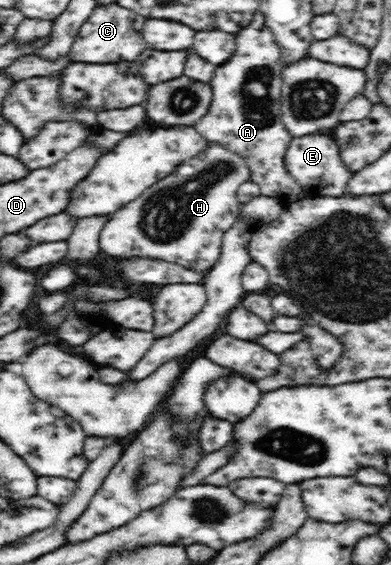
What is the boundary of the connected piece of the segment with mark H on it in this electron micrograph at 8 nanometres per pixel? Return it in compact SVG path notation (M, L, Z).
M211 142L209 148L181 162L167 178L159 179L139 198L119 208L101 232L101 252L115 258L159 258L205 274L219 260L224 235L240 214L236 193L247 180L251 180L251 169L245 158Z

